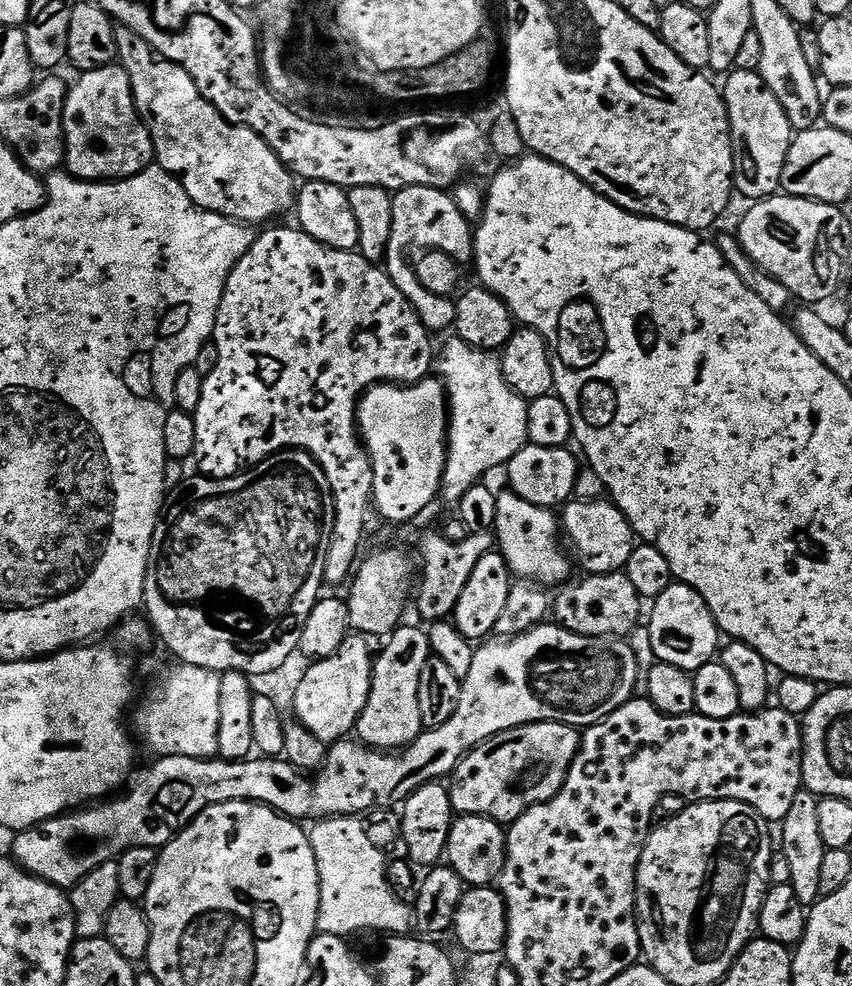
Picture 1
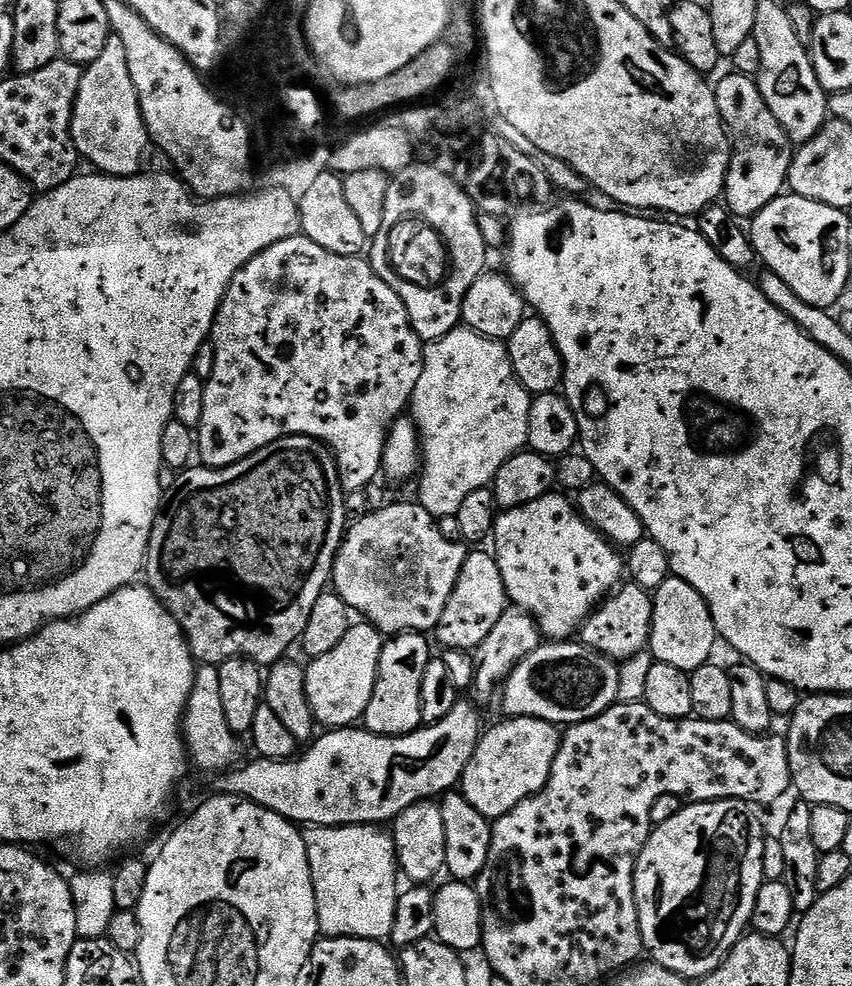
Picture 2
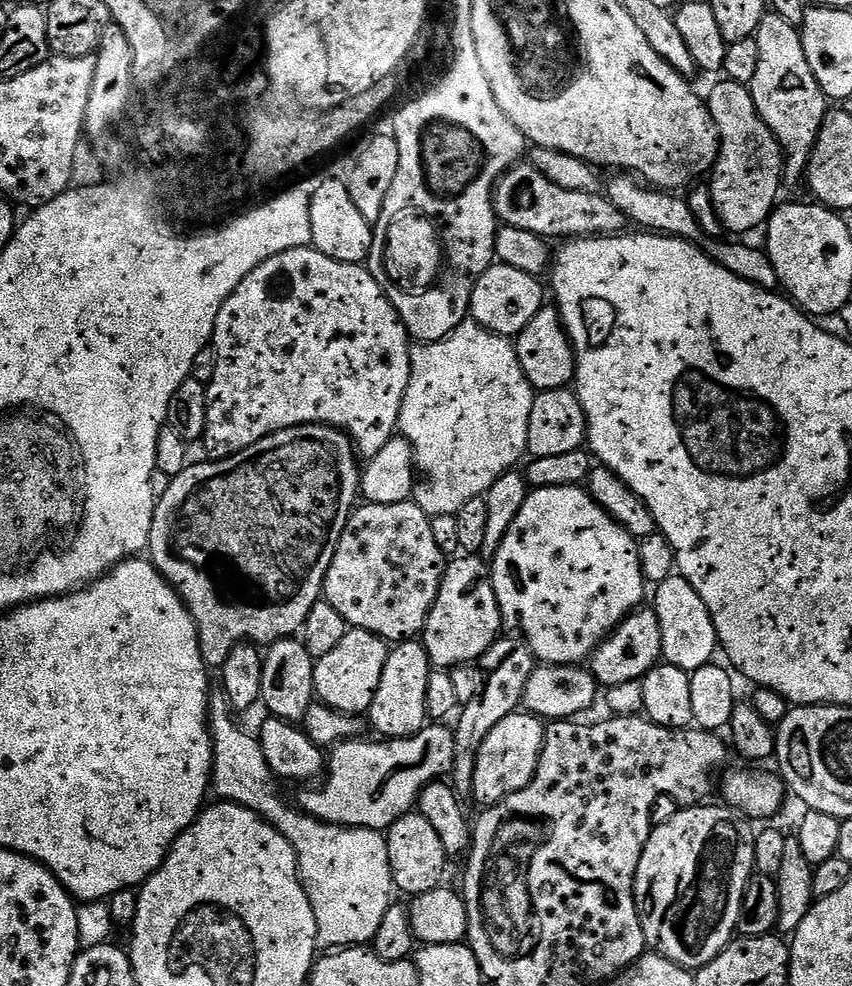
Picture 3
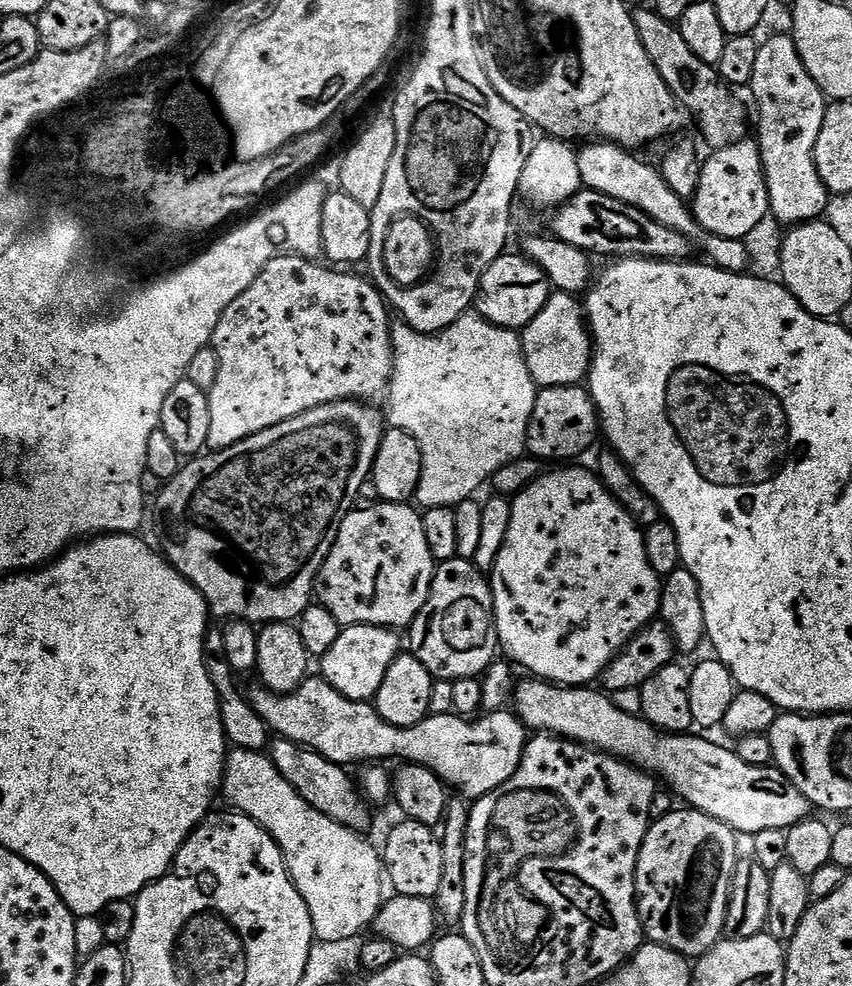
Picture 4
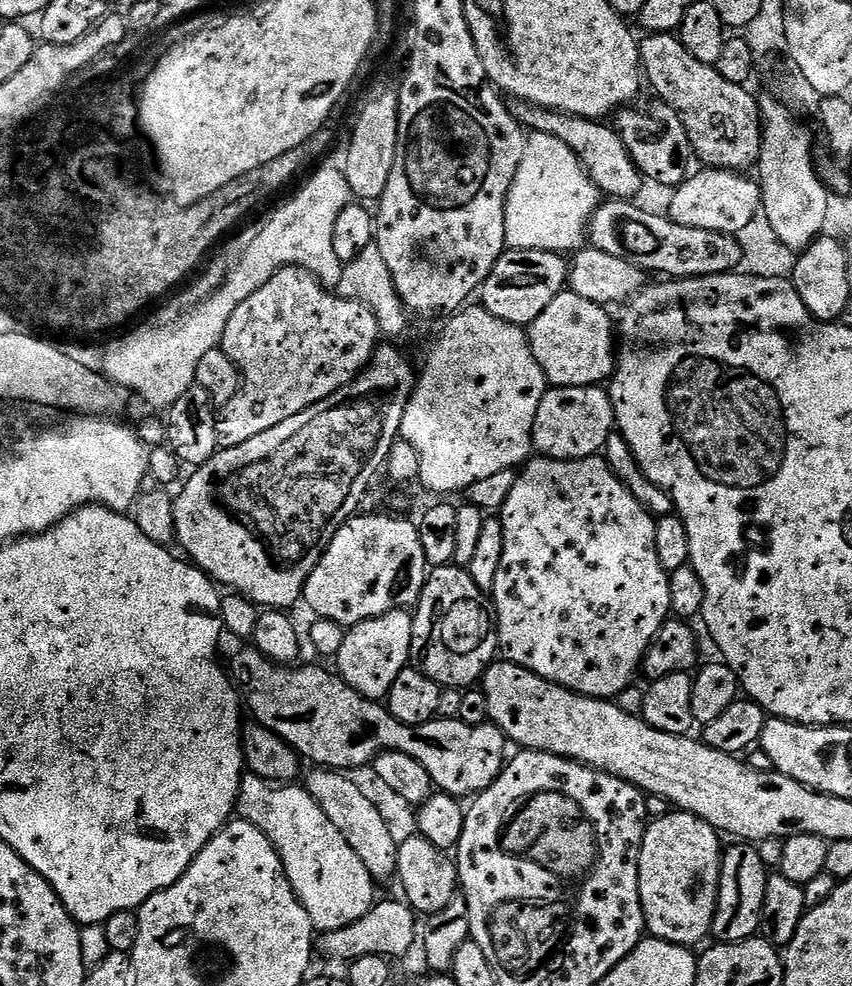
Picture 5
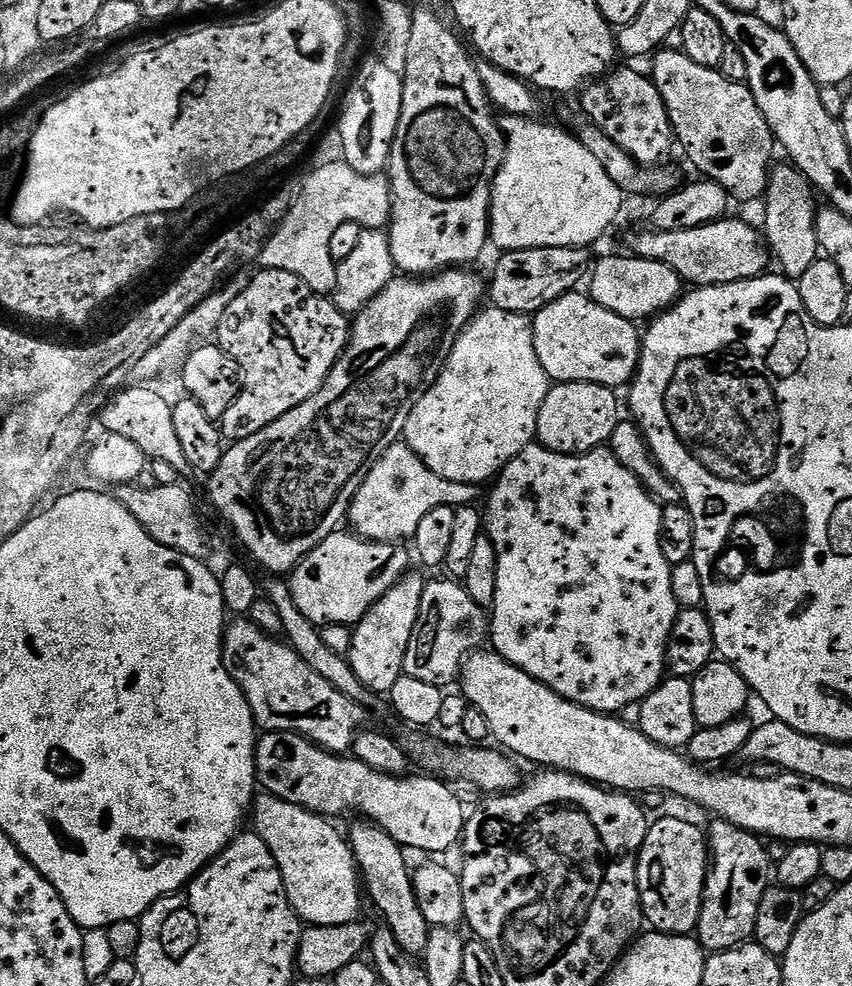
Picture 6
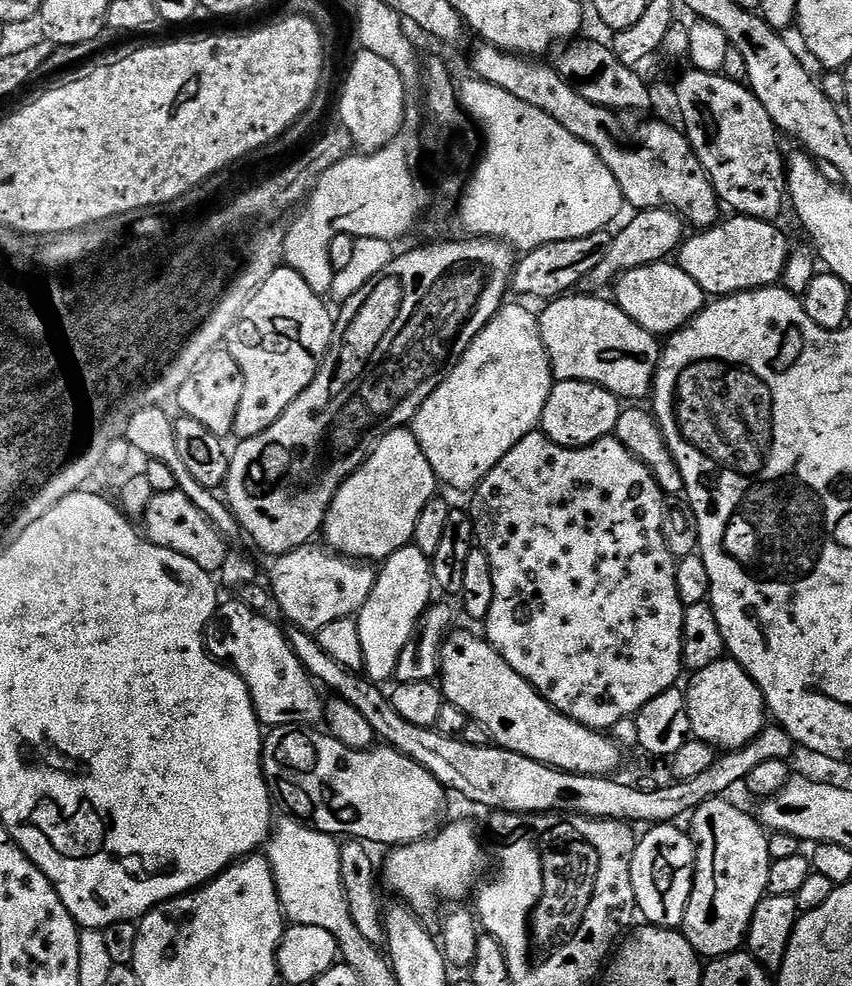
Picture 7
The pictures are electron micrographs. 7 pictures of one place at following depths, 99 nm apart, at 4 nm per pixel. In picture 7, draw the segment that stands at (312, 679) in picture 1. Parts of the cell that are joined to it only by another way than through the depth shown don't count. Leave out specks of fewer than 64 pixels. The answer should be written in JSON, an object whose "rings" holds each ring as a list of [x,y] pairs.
{"rings":[[[408,544],[383,561],[376,573],[374,590],[355,617],[362,641],[363,675],[369,680],[385,682],[393,679],[399,655],[417,634],[421,617],[433,603],[432,592],[432,561],[415,544]]]}

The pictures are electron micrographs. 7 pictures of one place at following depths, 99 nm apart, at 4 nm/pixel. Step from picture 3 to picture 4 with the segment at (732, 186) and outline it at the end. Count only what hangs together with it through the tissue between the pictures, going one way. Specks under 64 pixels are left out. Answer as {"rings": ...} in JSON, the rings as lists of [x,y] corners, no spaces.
{"rings":[[[741,138],[736,143],[717,148],[711,153],[709,160],[703,161],[700,170],[700,181],[696,195],[690,201],[693,216],[710,234],[718,234],[722,238],[743,240],[744,236],[770,215],[768,211],[768,187],[764,177],[764,167],[760,161],[760,146],[755,139]]]}

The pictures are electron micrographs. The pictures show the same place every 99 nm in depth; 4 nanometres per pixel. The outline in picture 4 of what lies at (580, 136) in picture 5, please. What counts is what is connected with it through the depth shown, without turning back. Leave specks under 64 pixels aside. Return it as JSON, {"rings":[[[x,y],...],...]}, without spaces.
{"rings":[[[588,142],[577,151],[578,174],[581,185],[585,189],[606,195],[608,198],[617,199],[626,206],[636,207],[642,214],[648,215],[654,222],[666,226],[667,230],[677,231],[686,239],[691,240],[697,249],[705,252],[707,259],[717,268],[725,268],[727,272],[741,274],[749,271],[750,253],[743,240],[722,238],[718,234],[710,234],[696,221],[692,209],[670,186],[664,181],[663,173],[659,167],[639,160],[635,151],[619,148],[616,144],[607,142]]]}

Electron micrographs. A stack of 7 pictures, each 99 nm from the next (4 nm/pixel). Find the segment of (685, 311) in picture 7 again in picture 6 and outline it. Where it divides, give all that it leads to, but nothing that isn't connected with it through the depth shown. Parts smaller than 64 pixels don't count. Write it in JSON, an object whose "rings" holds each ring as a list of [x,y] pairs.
{"rings":[[[615,254],[595,261],[590,274],[588,294],[604,309],[633,322],[652,318],[671,308],[680,299],[684,282],[670,266],[639,258],[633,254]]]}

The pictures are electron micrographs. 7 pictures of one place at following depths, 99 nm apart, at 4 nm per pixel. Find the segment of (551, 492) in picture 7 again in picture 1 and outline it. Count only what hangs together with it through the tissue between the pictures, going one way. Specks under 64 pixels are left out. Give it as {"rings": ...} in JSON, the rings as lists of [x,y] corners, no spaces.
{"rings":[[[504,490],[504,493],[501,491],[496,501],[498,518],[494,529],[494,540],[512,576],[521,580],[534,580],[545,586],[563,585],[571,577],[568,575],[572,572],[572,564],[568,561],[569,553],[562,543],[562,524],[557,513],[551,508],[534,506],[534,502],[526,502],[511,490]]]}

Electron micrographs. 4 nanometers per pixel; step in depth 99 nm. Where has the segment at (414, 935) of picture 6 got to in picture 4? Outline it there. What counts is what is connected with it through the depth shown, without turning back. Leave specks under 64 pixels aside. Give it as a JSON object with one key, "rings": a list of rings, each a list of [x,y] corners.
{"rings":[[[283,738],[271,741],[270,755],[278,774],[282,774],[282,778],[286,778],[286,782],[290,782],[290,786],[294,786],[294,790],[298,790],[298,794],[302,794],[302,798],[306,798],[306,802],[314,806],[314,810],[326,814],[326,818],[334,818],[334,822],[347,828],[365,830],[364,828],[371,826],[373,809],[358,791],[357,781],[355,784],[348,777],[347,767],[330,762],[322,758],[322,754]]]}

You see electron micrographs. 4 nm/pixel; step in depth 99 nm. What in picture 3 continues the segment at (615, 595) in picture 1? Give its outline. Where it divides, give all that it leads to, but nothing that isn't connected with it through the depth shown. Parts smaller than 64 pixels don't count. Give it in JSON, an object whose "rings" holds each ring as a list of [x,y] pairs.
{"rings":[[[641,606],[600,641],[590,657],[590,671],[597,685],[610,689],[622,686],[622,682],[643,680],[651,668],[661,663],[663,655],[662,626],[655,607]]]}

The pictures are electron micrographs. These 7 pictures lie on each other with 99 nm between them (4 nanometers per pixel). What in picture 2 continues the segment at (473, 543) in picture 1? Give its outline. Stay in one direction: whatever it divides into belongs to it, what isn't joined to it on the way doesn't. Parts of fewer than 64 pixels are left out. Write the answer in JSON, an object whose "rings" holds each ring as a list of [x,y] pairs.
{"rings":[[[419,502],[388,504],[347,525],[344,541],[336,552],[330,584],[342,602],[346,602],[348,609],[373,624],[380,633],[389,637],[399,636],[401,632],[428,634],[442,622],[443,610],[458,585],[463,563],[469,553],[467,543],[442,535],[437,517],[431,516]]]}

